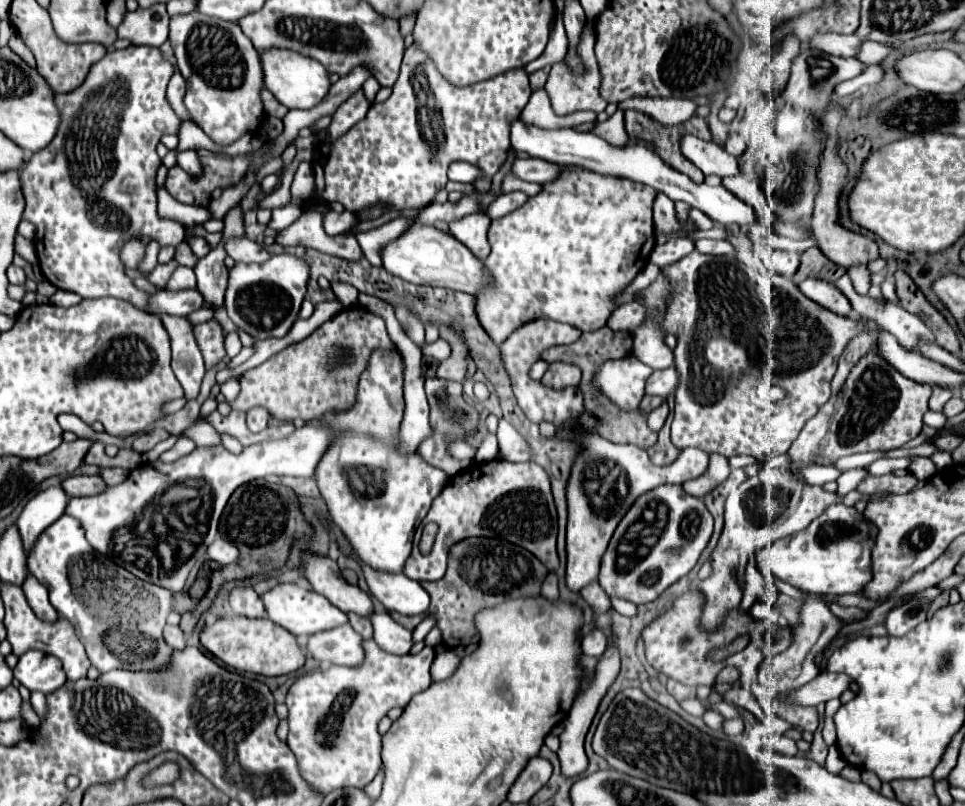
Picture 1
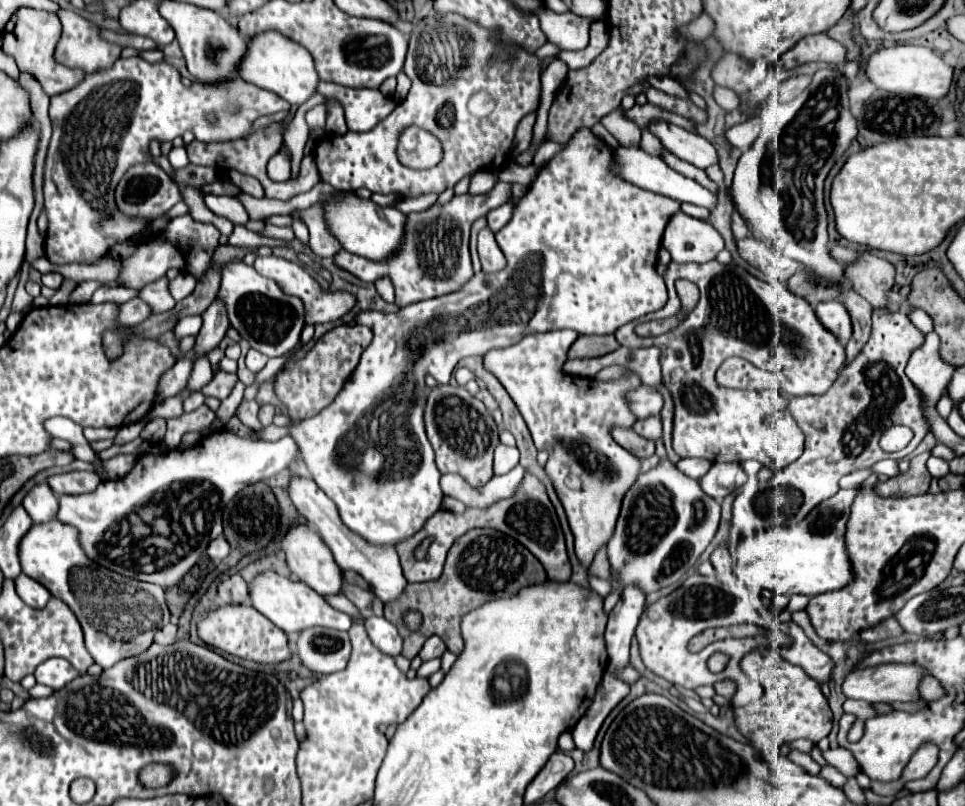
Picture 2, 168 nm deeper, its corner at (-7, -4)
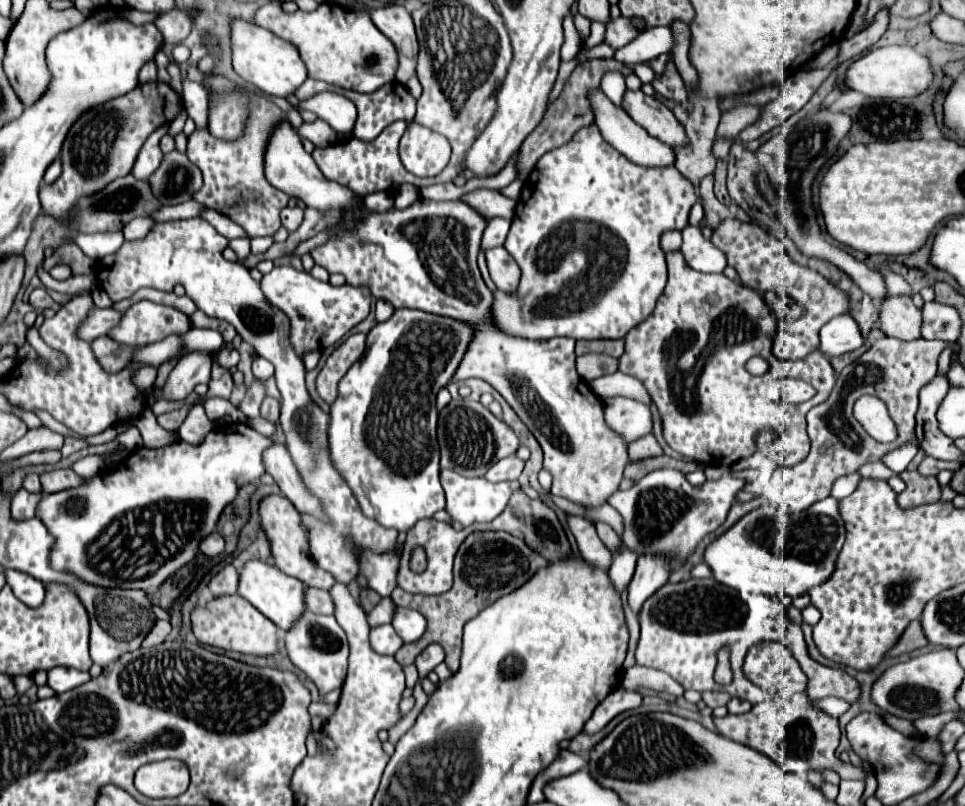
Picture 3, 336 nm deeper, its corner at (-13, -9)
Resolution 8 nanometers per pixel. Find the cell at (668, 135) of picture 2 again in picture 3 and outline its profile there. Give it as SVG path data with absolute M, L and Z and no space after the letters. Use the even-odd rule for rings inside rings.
M627 90L623 96L623 108L639 126L643 126L651 136L659 138L667 146L671 148L689 146L685 128L679 124L675 114L653 96L645 96L641 90L639 92Z

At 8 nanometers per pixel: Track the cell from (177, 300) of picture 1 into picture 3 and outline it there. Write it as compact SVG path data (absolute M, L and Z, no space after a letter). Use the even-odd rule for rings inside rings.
M95 308L95 314L91 314L91 318L87 322L83 322L83 330L79 330L79 334L83 334L83 338L87 340L95 340L99 336L109 334L109 330L113 330L123 318L123 312L113 310L113 308Z

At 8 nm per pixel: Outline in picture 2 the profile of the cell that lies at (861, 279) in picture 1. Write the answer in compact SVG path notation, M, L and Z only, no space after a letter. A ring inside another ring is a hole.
M875 311L869 341L861 353L841 369L833 387L825 395L789 397L789 411L805 433L805 451L797 461L777 471L767 485L757 489L757 493L745 495L745 489L739 491L733 503L731 535L727 543L711 555L715 571L725 573L731 569L733 559L729 555L729 545L747 531L759 531L761 527L767 529L773 523L789 525L801 521L815 505L839 491L839 480L844 475L857 469L869 469L881 459L899 461L921 443L929 425L921 413L919 393L905 375L905 365L913 349L917 349L923 341L925 335L903 313ZM855 391L859 393L859 399L853 397ZM887 425L907 425L913 431L911 443L901 451L885 453L879 447L879 437Z

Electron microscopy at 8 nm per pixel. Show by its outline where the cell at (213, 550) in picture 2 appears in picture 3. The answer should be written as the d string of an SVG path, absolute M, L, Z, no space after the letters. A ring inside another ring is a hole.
M215 532L215 534L207 536L207 538L203 540L203 546L199 546L199 548L201 548L201 552L203 552L205 556L215 558L215 556L219 556L219 554L225 552L225 540L223 540L223 536L219 536L219 534Z

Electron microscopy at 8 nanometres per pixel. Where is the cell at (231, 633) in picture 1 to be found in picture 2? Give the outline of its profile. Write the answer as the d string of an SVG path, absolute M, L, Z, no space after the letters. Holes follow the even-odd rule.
M223 605L213 611L209 611L205 617L197 621L197 633L199 637L215 649L221 649L225 653L237 655L241 659L251 659L257 663L281 663L289 659L291 651L287 647L287 635L275 627L267 617L263 617L257 609L247 605Z

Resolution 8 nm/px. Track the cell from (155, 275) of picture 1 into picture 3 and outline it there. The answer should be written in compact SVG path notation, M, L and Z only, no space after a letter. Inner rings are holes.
M151 300L135 302L125 314L127 318L123 318L123 322L109 334L109 338L123 344L143 346L163 340L169 334L183 334L191 328L189 318L181 310Z

